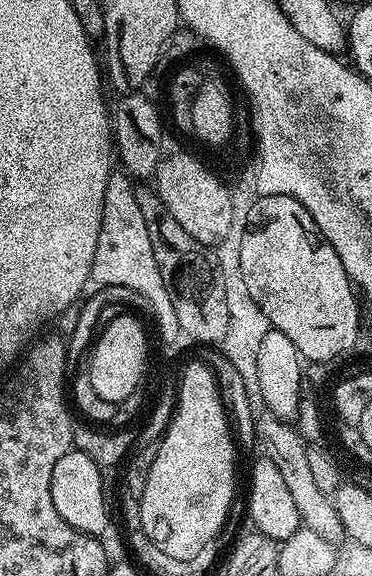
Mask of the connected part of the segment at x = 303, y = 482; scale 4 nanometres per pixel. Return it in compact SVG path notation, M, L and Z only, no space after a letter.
M266 409L260 410L254 416L255 438L258 446L263 446L262 454L281 472L281 478L289 489L289 494L297 504L299 522L303 527L313 529L321 537L339 541L344 538L345 532L341 525L341 517L337 517L334 498L325 493L316 485L311 476L309 466L308 446L303 442L298 430L288 420L279 419Z

